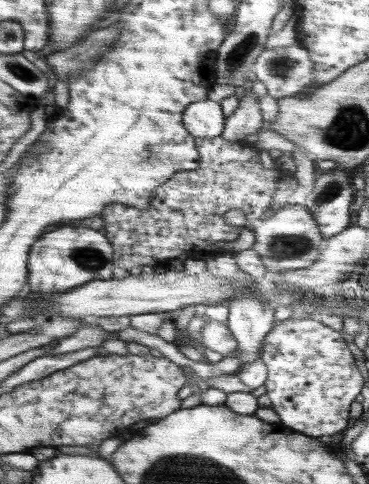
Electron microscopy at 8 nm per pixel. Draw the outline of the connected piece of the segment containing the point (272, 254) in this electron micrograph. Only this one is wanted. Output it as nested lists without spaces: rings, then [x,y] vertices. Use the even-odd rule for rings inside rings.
[[[284,206],[268,218],[263,216],[254,228],[254,235],[256,242],[252,250],[262,258],[266,270],[272,273],[308,268],[327,246],[326,239],[319,234],[316,222],[304,206]]]

